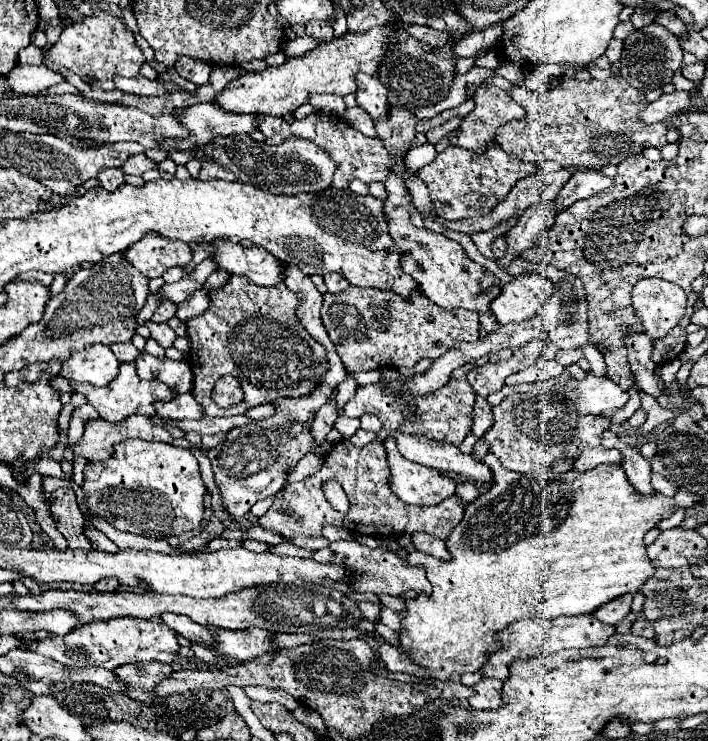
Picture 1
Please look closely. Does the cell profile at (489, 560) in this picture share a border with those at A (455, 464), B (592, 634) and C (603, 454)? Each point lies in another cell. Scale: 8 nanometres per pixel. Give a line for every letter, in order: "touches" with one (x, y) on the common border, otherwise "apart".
A: touches (492, 472)
B: touches (528, 618)
C: touches (595, 467)

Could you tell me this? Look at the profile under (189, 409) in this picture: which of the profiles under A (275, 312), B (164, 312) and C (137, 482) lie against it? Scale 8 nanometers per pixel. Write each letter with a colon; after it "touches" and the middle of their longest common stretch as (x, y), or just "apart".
A: touches (198, 403)
B: apart
C: apart

